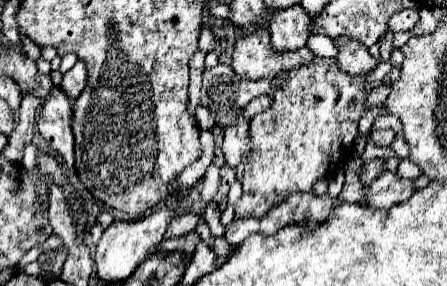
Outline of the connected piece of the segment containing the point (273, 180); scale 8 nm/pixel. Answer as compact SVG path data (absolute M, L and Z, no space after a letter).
M313 57L313 61L311 61L309 65L301 65L301 67L295 67L295 69L277 73L277 75L275 75L275 81L277 81L277 87L269 93L269 97L273 99L271 107L251 119L251 129L249 129L249 133L251 133L251 161L247 163L245 173L243 173L243 197L241 197L239 203L235 205L235 217L247 217L247 215L251 215L251 217L261 219L261 217L265 217L275 205L287 201L287 197L289 197L291 193L311 191L311 187L313 187L315 181L323 179L323 177L329 173L329 169L335 169L335 167L339 167L339 165L345 161L345 157L351 153L351 149L353 149L353 145L355 145L355 139L357 139L357 135L359 135L359 119L361 119L363 111L365 111L367 95L369 95L369 91L365 91L367 75L349 75L349 73L343 73L343 71L335 65L333 59Z

